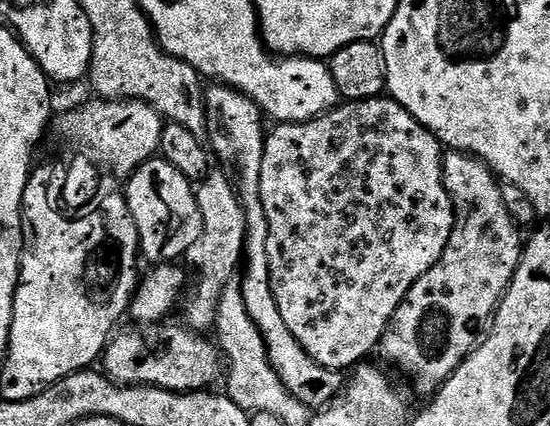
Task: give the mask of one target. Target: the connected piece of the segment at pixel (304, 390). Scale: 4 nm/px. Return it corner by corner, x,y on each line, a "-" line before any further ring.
213,83
205,91
205,110
207,111
207,127
209,128
207,141
211,146
212,152
216,156
218,153
226,161
226,163
224,162
226,166
234,165
237,168
235,177
239,182
241,205
245,208
245,218
247,219
243,272
239,277
243,303
247,303
247,315
251,315
251,323
255,323
255,327
259,327
263,343
267,347
269,362
271,367
275,367
275,375
279,375
283,387
287,387
287,391
291,391
291,395
295,395
295,399
299,399
307,406
324,407
341,392
343,388
342,374
335,369
324,369
322,365
315,363
315,359
311,359
307,355
307,351
303,351
303,347
299,347
295,335
291,335
290,329
287,328
287,322
283,320
283,315
279,315
279,307
275,304
275,295
271,291
271,271
267,263
269,224
267,223
267,211
263,211
263,199
261,198
263,151
265,150
265,138
267,136
267,128
265,129
264,125
266,122
263,120
261,108
247,94
239,92
238,89
232,89
230,85

